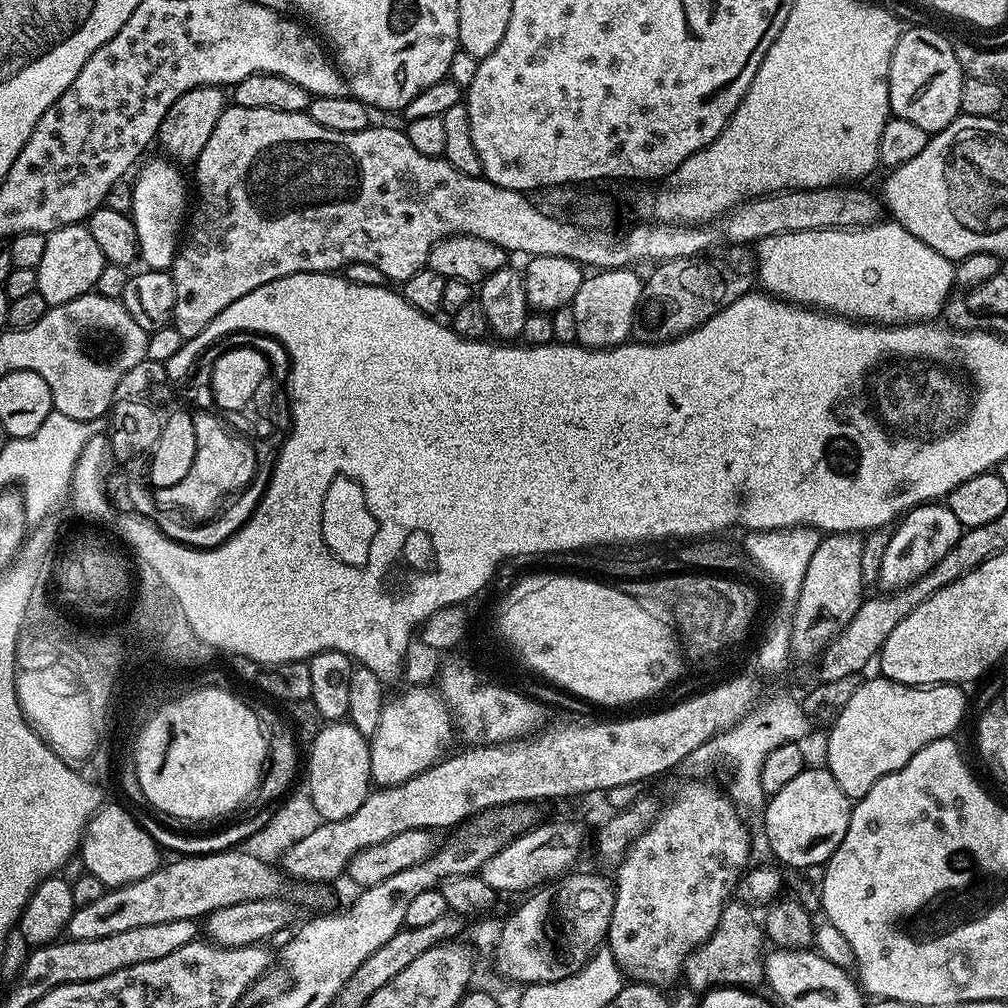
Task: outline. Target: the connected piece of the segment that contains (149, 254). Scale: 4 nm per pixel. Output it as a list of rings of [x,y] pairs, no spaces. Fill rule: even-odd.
[[[159,159],[150,161],[140,173],[135,173],[132,185],[134,202],[130,215],[139,236],[139,259],[145,260],[149,269],[168,270],[171,269],[172,259],[176,257],[176,249],[182,243],[182,229],[190,208],[190,188],[184,185],[184,176],[180,173],[183,171],[173,161]]]

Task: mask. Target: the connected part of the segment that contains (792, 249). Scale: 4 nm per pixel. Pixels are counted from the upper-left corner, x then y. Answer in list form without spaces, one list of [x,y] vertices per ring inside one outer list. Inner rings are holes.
[[[881,222],[872,225],[871,228],[827,228],[826,230],[810,230],[809,232],[774,234],[755,245],[754,255],[758,269],[758,280],[761,285],[764,283],[763,291],[765,293],[782,300],[787,300],[789,304],[807,306],[812,310],[823,310],[833,316],[873,326],[899,326],[901,324],[918,324],[935,321],[943,313],[945,304],[948,303],[953,295],[956,282],[956,270],[953,261],[944,259],[942,254],[938,254],[930,246],[926,246],[921,240],[914,238],[914,234],[910,234],[901,224],[895,222]]]

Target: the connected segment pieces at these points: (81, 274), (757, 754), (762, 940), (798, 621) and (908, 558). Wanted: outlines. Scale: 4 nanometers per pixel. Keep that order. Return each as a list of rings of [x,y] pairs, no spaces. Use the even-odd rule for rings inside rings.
[[[83,223],[67,224],[56,228],[46,235],[46,251],[42,254],[42,262],[36,269],[36,291],[46,298],[50,306],[65,304],[79,296],[89,295],[98,282],[98,274],[102,274],[106,261],[102,250],[98,250],[98,242],[90,234]]]
[[[772,696],[769,700],[758,704],[749,707],[748,712],[736,724],[730,725],[723,732],[718,732],[706,742],[702,742],[702,746],[698,746],[698,750],[690,754],[683,763],[685,769],[697,768],[700,772],[708,772],[716,767],[729,768],[732,777],[728,780],[727,793],[731,796],[740,815],[756,830],[763,829],[764,826],[766,796],[760,791],[762,762],[766,762],[770,750],[778,750],[778,746],[783,744],[803,741],[802,738],[807,734],[810,725],[810,719],[803,712],[799,699]]]
[[[741,902],[725,904],[714,934],[710,934],[705,944],[688,955],[682,973],[687,987],[697,994],[703,994],[717,986],[754,986],[750,984],[765,983],[766,937],[761,921],[755,914],[751,907]]]
[[[840,532],[837,536],[825,535],[821,539],[802,579],[800,593],[794,599],[796,613],[790,621],[791,651],[804,660],[815,661],[850,622],[850,618],[854,618],[866,599],[866,581],[862,574],[864,542],[859,535],[849,532]]]
[[[929,502],[919,505],[903,517],[893,538],[890,539],[890,546],[886,548],[886,554],[882,557],[882,570],[878,581],[879,587],[884,590],[897,590],[906,588],[922,578],[935,566],[939,560],[946,558],[946,550],[958,542],[962,529],[958,518],[948,509],[947,503]]]

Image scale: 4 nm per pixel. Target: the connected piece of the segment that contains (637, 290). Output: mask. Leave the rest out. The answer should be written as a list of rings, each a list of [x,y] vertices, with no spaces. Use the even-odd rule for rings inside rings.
[[[631,267],[605,268],[585,275],[582,286],[578,286],[578,294],[574,294],[570,305],[578,325],[576,339],[583,347],[593,350],[617,348],[632,336],[632,323],[644,289],[644,280],[632,272],[635,271]]]

